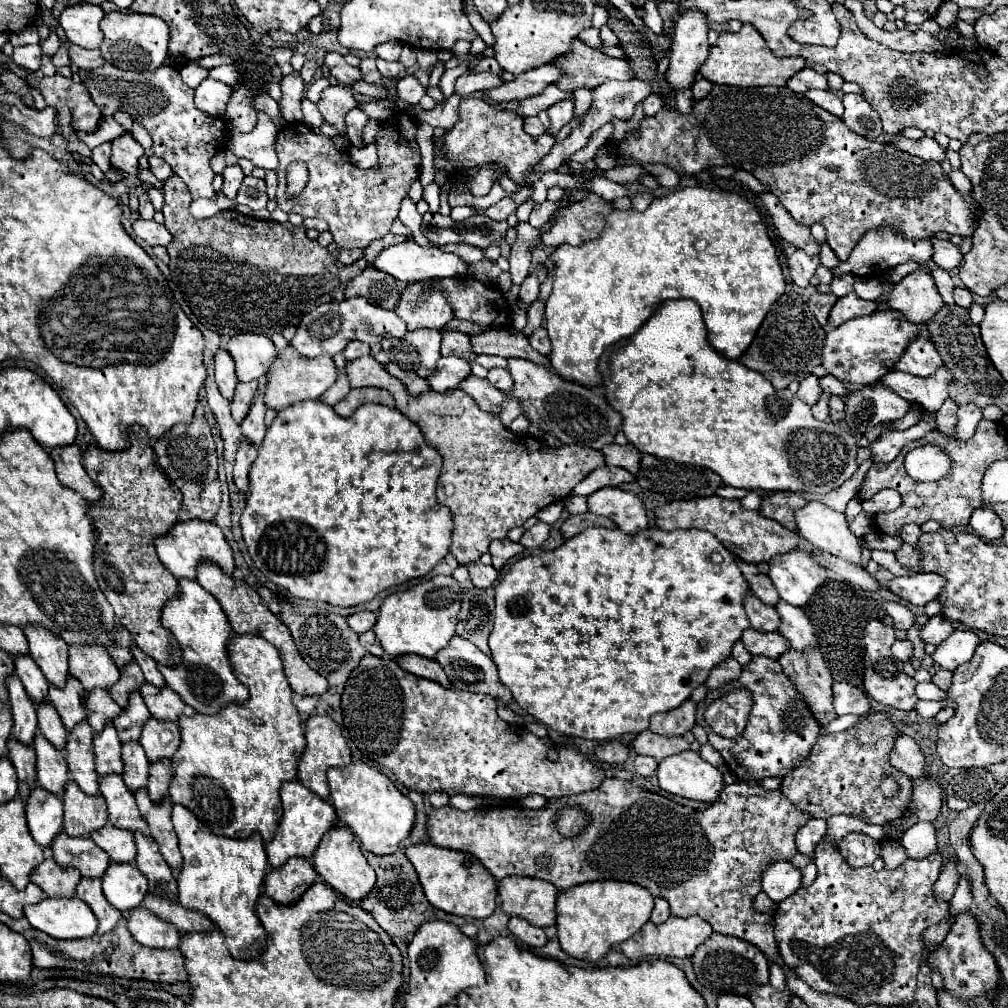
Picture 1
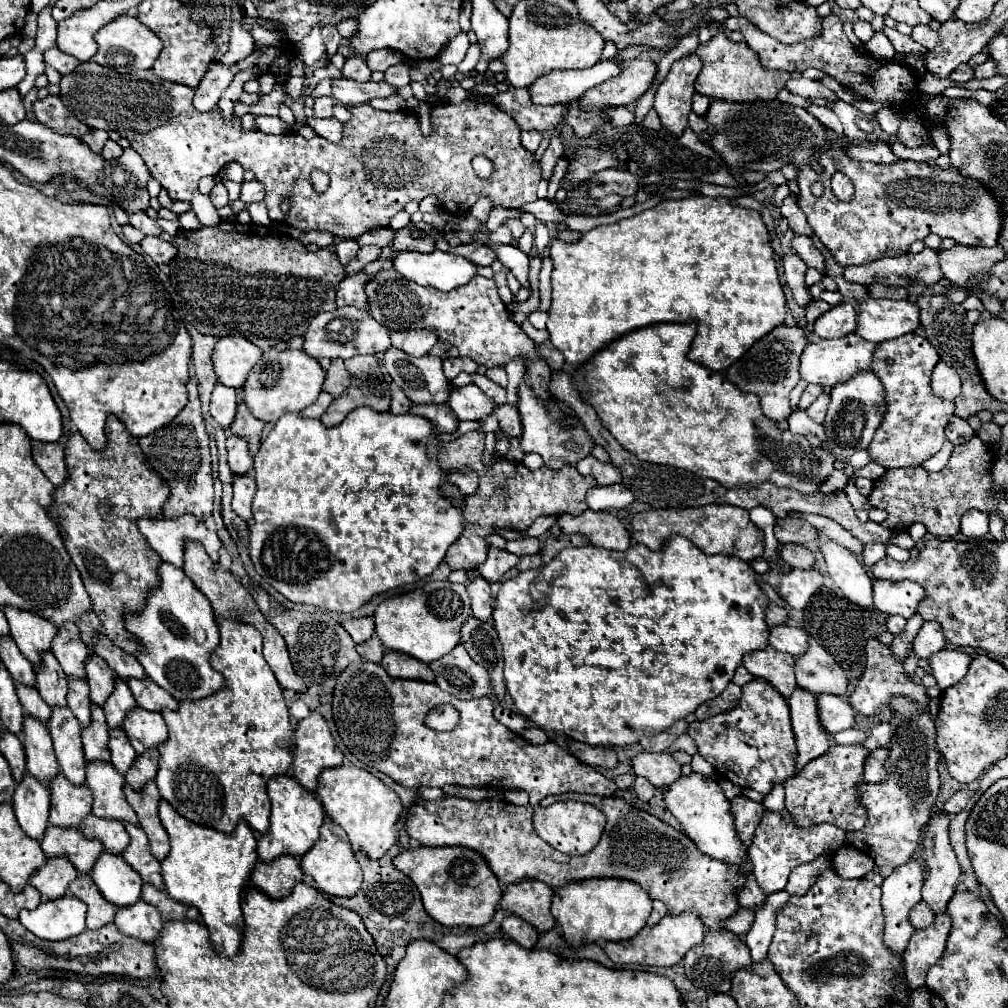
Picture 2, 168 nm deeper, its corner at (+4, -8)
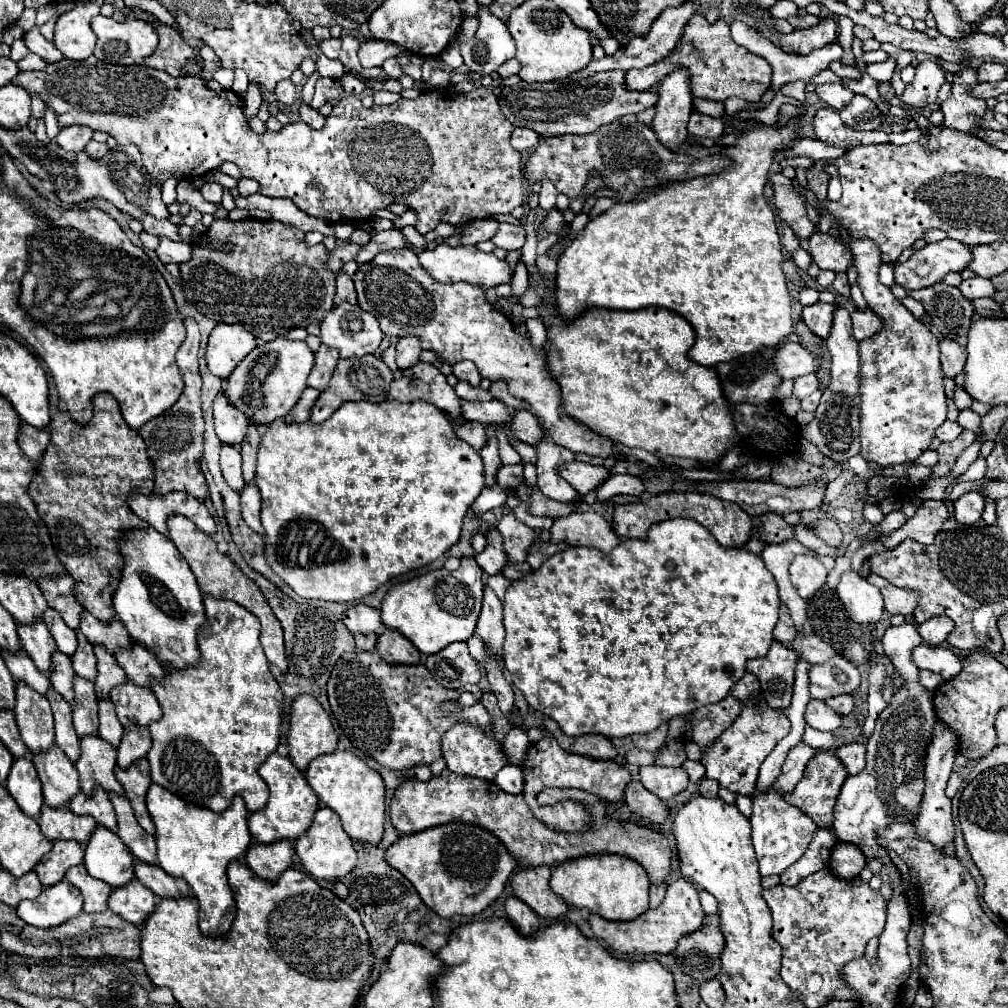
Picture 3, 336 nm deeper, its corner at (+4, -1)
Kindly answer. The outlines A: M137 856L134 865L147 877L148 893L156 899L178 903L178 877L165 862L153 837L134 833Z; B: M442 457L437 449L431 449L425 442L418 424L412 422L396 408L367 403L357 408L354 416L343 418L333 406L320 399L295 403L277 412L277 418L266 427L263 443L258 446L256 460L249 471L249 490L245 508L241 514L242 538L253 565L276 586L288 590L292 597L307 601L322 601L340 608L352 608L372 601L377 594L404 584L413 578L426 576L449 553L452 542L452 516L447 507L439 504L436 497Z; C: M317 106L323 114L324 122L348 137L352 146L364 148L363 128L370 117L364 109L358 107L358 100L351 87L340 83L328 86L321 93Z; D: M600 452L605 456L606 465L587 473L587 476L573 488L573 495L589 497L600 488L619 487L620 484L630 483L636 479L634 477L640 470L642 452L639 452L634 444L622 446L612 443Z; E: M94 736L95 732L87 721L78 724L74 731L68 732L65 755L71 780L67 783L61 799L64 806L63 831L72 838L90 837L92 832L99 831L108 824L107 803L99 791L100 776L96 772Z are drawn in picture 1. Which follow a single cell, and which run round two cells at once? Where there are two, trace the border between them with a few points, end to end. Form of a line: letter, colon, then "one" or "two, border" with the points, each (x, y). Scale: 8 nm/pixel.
A: one
B: one
C: two, border (357, 107), (353, 107), (345, 115), (346, 135)
D: two, border (606, 465), (620, 466), (634, 476)
E: two, border (71, 780), (84, 793), (99, 795)

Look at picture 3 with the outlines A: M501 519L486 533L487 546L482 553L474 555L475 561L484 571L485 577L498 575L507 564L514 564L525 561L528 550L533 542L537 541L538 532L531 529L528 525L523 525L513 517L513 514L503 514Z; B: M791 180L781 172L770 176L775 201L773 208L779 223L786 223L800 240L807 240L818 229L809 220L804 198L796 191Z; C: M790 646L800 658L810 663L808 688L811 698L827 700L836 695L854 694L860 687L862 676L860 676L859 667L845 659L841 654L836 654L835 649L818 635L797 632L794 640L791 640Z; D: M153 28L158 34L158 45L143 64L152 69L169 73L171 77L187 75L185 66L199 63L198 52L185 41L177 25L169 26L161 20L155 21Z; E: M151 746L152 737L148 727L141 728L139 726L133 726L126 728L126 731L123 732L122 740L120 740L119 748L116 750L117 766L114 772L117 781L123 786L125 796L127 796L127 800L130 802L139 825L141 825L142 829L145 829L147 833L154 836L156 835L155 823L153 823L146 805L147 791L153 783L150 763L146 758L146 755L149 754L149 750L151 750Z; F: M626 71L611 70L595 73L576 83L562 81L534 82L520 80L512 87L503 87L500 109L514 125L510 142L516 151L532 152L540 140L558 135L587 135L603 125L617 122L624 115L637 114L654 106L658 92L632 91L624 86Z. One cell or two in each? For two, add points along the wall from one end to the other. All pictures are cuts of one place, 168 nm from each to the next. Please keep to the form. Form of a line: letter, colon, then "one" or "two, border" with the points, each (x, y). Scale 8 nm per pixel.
A: two, border (494, 525), (502, 538), (502, 544), (510, 563)
B: one
C: two, border (835, 653), (824, 662), (810, 664)
D: one
E: two, border (145, 758), (138, 758), (126, 768), (117, 766)
F: two, border (514, 128), (516, 126), (532, 128), (543, 138)

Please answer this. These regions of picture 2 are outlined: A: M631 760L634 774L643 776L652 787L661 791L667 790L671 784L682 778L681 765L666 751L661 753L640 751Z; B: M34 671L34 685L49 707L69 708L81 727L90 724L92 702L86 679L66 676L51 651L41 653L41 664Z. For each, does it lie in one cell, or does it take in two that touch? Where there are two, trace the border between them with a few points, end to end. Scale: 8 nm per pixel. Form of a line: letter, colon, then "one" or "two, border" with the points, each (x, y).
A: one
B: two, border (66, 676), (66, 692), (66, 707)

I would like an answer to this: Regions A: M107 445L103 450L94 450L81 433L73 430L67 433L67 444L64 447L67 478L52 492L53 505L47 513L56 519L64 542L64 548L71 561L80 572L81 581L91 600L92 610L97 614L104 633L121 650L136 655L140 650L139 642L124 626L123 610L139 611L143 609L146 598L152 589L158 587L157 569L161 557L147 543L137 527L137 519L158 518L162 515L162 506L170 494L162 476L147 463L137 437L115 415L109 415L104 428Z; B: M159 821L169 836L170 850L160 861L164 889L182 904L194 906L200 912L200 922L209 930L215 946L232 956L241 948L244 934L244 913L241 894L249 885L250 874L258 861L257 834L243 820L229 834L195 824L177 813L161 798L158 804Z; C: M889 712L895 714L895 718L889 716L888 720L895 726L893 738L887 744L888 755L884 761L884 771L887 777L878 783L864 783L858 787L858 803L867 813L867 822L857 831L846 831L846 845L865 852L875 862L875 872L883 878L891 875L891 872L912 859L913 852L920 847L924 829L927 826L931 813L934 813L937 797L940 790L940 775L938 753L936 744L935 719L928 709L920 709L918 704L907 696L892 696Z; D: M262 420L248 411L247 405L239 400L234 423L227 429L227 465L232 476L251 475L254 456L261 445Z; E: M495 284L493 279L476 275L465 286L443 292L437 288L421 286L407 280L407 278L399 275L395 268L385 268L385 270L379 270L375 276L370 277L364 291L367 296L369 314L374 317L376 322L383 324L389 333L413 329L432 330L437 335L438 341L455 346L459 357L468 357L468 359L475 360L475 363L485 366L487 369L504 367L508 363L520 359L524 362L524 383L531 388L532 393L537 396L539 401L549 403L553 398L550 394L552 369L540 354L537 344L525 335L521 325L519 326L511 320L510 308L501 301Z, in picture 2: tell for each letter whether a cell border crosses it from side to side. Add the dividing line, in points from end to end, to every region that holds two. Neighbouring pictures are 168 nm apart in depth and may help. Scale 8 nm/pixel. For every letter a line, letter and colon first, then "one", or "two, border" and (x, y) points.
A: one
B: one
C: one
D: two, border (228, 435), (239, 435), (246, 442), (248, 454), (253, 459)
E: one

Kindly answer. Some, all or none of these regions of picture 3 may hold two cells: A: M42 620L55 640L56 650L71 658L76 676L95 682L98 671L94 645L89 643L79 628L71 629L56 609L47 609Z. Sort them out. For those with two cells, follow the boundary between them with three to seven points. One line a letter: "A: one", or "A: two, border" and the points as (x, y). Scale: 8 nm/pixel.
A: two, border (76, 630), (77, 645), (70, 657)

